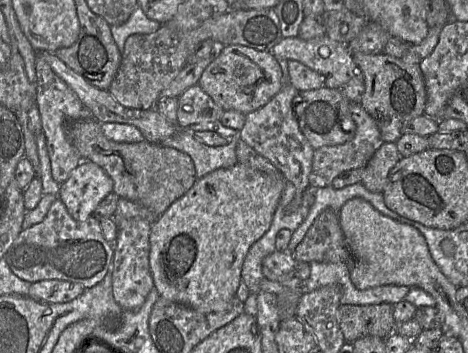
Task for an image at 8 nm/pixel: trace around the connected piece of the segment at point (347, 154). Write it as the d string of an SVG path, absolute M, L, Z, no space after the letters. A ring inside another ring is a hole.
M358 103L350 104L350 112L355 123L354 137L341 145L322 146L314 150L309 185L315 188L331 186L332 181L342 173L364 168L377 149L384 143L373 118Z

